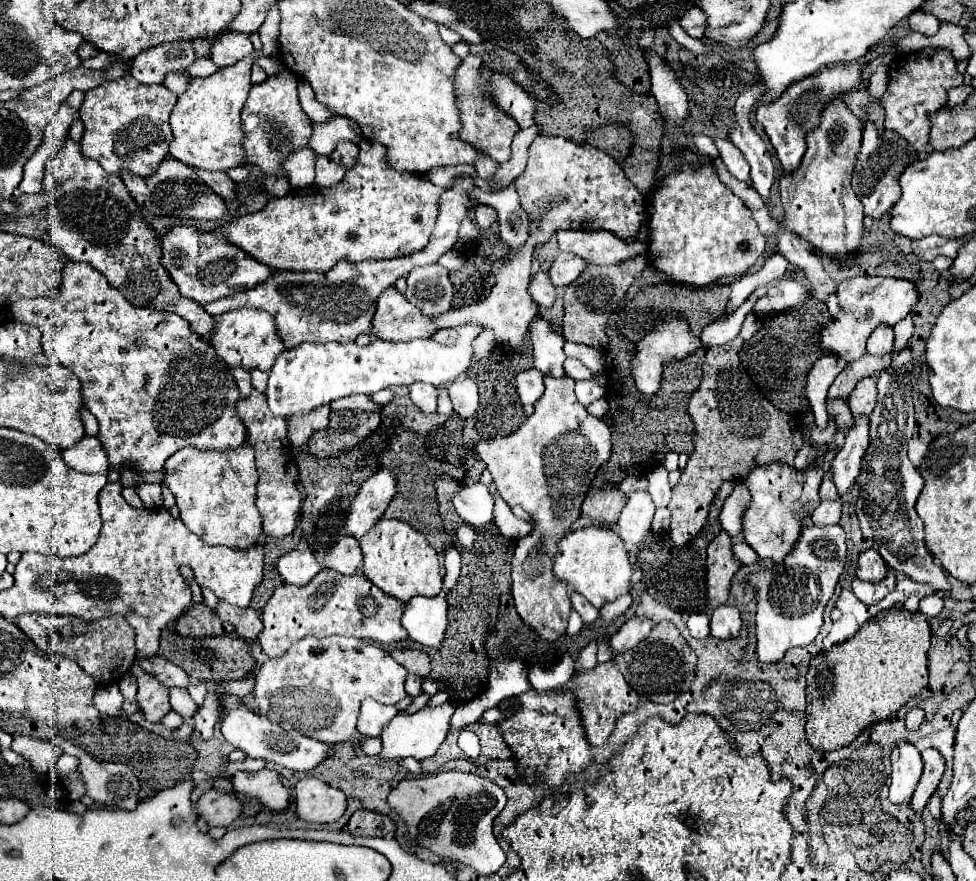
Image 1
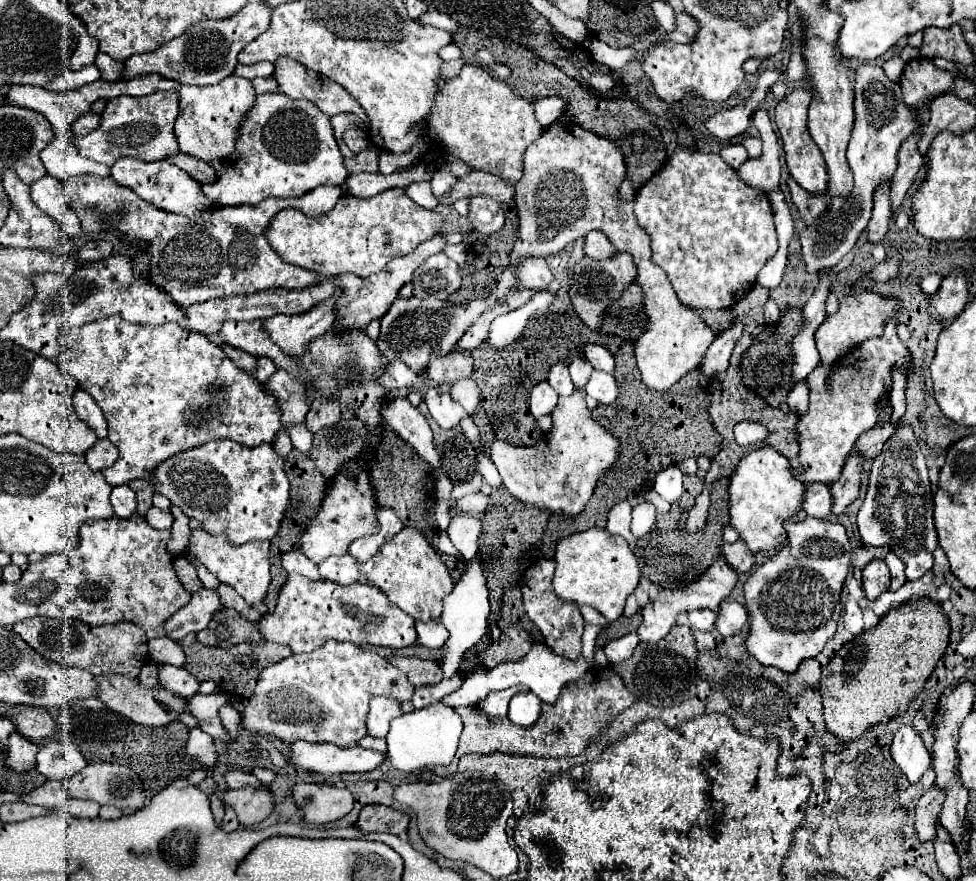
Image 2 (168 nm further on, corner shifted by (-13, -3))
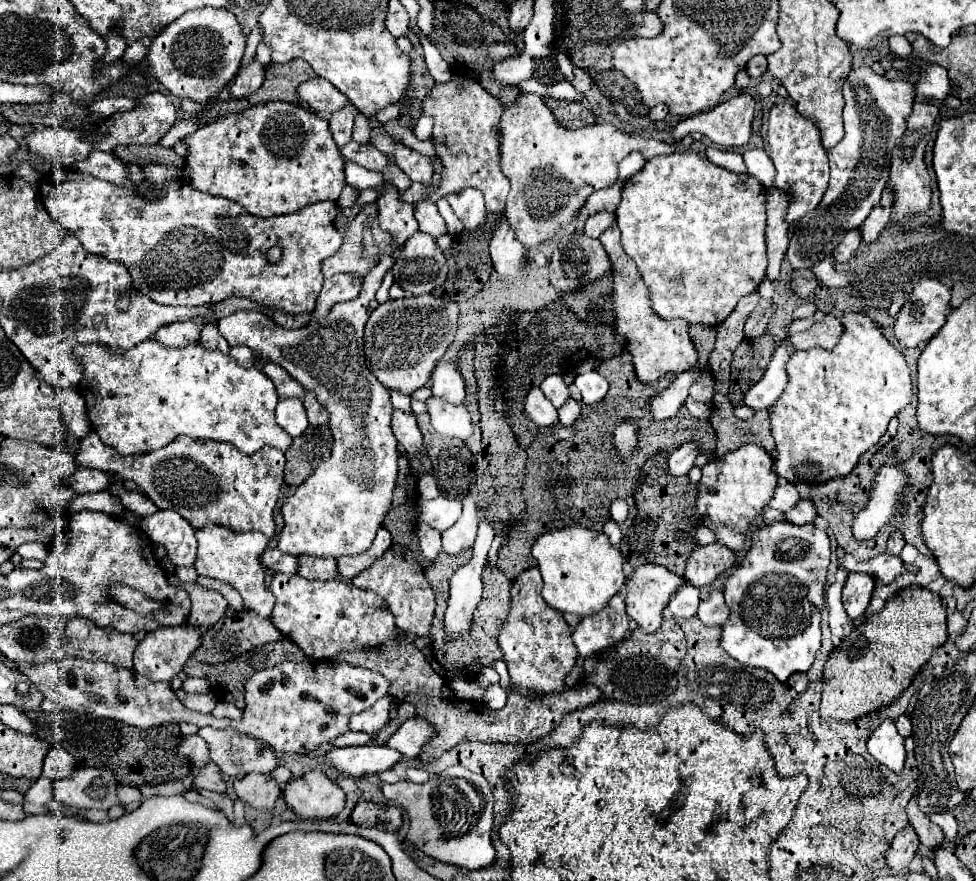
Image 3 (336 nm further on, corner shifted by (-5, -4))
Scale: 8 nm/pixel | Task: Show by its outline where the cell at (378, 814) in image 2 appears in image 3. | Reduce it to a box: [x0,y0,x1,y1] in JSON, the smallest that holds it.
[351,802,401,832]

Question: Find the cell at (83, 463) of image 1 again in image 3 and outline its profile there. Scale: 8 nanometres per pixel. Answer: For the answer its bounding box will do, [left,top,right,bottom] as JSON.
[75,430,285,538]

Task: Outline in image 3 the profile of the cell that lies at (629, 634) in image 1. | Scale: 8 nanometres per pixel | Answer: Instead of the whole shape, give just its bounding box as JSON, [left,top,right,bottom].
[625,564,685,632]

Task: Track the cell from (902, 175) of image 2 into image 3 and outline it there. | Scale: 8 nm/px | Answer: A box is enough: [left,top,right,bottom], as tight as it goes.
[859,188,891,244]

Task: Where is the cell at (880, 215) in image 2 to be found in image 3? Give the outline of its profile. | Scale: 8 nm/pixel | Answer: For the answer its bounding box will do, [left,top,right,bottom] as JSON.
[831,230,861,262]

